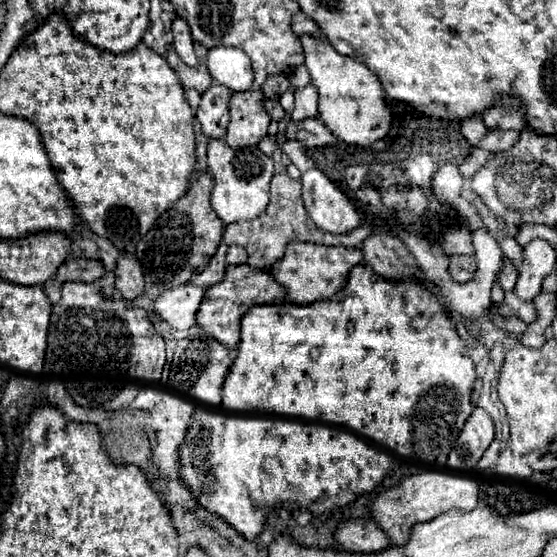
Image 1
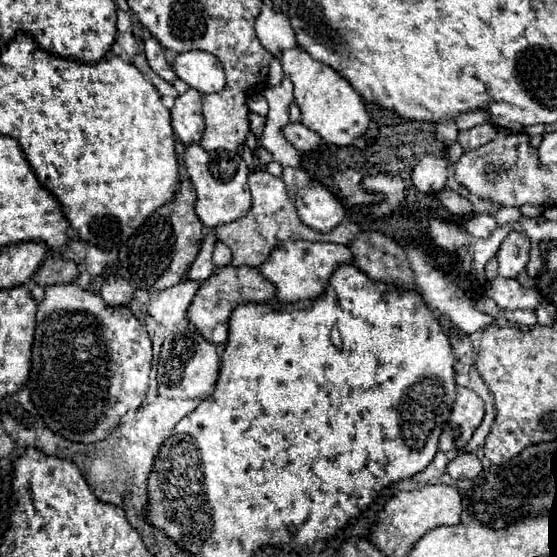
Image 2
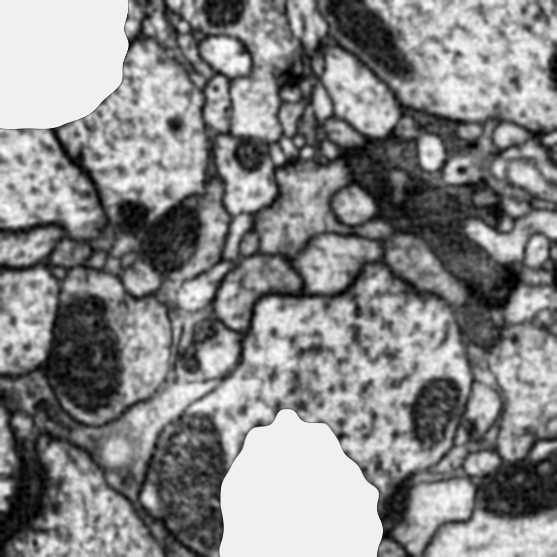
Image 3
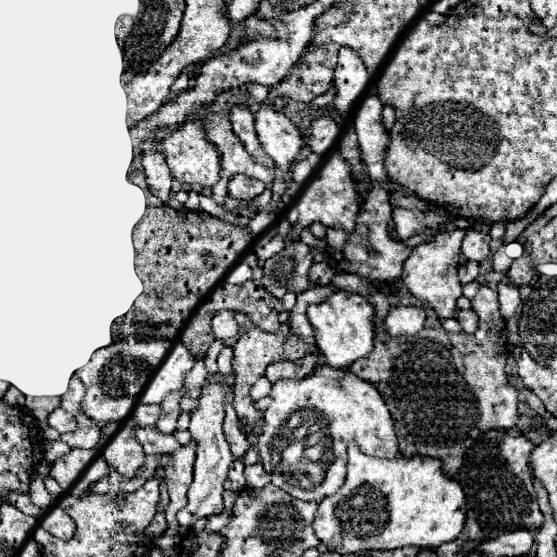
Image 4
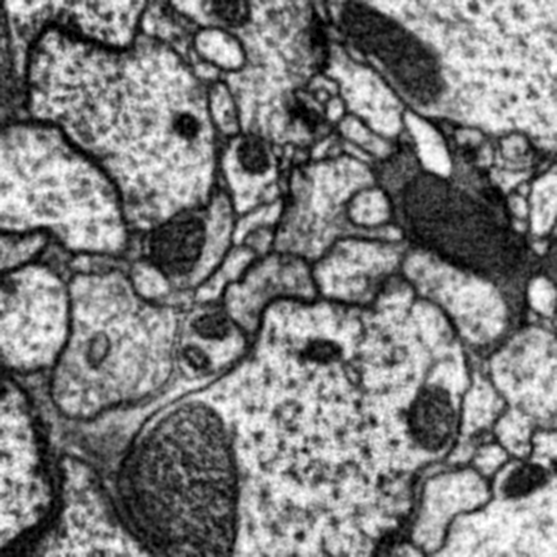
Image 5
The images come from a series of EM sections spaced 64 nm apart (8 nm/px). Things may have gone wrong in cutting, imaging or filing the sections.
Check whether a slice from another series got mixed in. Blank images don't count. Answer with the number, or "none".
4

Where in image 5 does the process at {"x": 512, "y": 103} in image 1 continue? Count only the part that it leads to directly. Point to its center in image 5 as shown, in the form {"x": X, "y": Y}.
{"x": 484, "y": 158}

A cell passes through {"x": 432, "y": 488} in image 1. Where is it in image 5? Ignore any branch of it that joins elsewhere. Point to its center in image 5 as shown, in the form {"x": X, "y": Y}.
{"x": 463, "y": 489}

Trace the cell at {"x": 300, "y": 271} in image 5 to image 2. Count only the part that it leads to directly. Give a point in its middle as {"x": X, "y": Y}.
{"x": 230, "y": 287}

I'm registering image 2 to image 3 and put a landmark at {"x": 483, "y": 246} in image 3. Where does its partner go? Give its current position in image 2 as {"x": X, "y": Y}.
{"x": 461, "y": 248}

